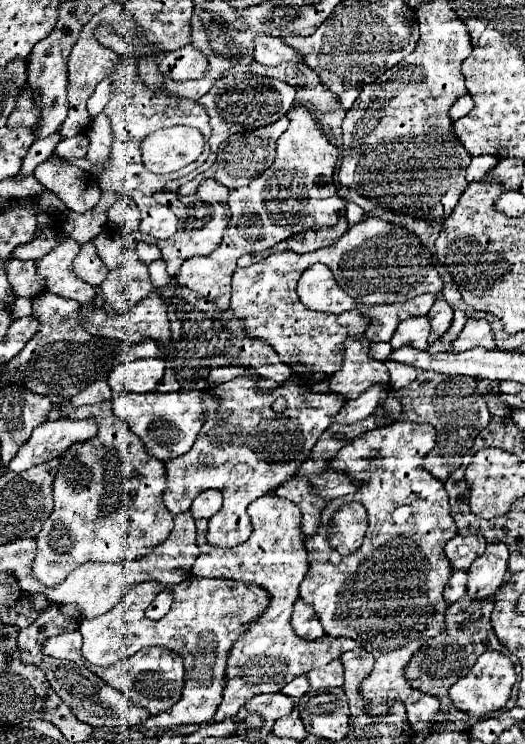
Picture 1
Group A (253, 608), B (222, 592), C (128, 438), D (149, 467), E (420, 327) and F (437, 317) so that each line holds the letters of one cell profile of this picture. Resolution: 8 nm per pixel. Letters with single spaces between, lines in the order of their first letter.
A B
C D
E
F

